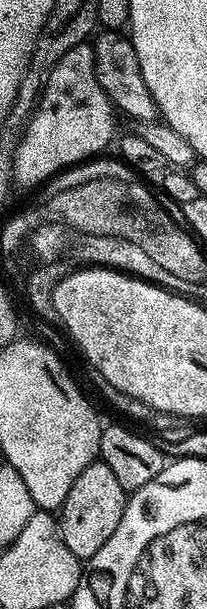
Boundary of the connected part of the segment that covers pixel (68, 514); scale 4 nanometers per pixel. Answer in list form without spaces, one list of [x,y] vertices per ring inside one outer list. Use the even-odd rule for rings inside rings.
[[[99,461],[86,465],[86,469],[78,473],[78,481],[70,485],[70,493],[66,493],[66,501],[58,509],[58,522],[66,549],[82,561],[92,559],[94,553],[114,537],[114,529],[118,529],[118,521],[122,521],[128,496],[129,492],[118,485],[118,477],[114,477],[110,465]]]

